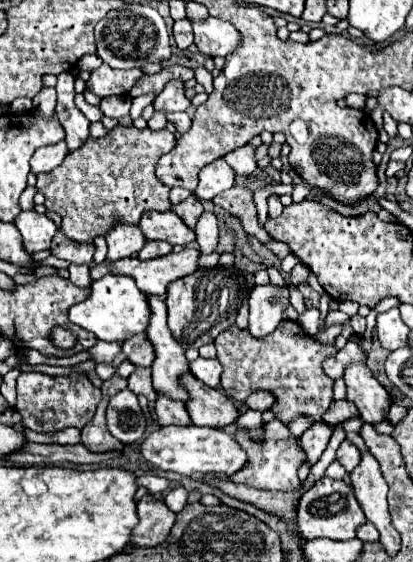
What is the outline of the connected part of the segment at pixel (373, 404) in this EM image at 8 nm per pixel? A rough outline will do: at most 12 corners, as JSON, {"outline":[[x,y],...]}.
{"outline":[[365,364],[347,366],[347,400],[375,426],[391,398]]}

